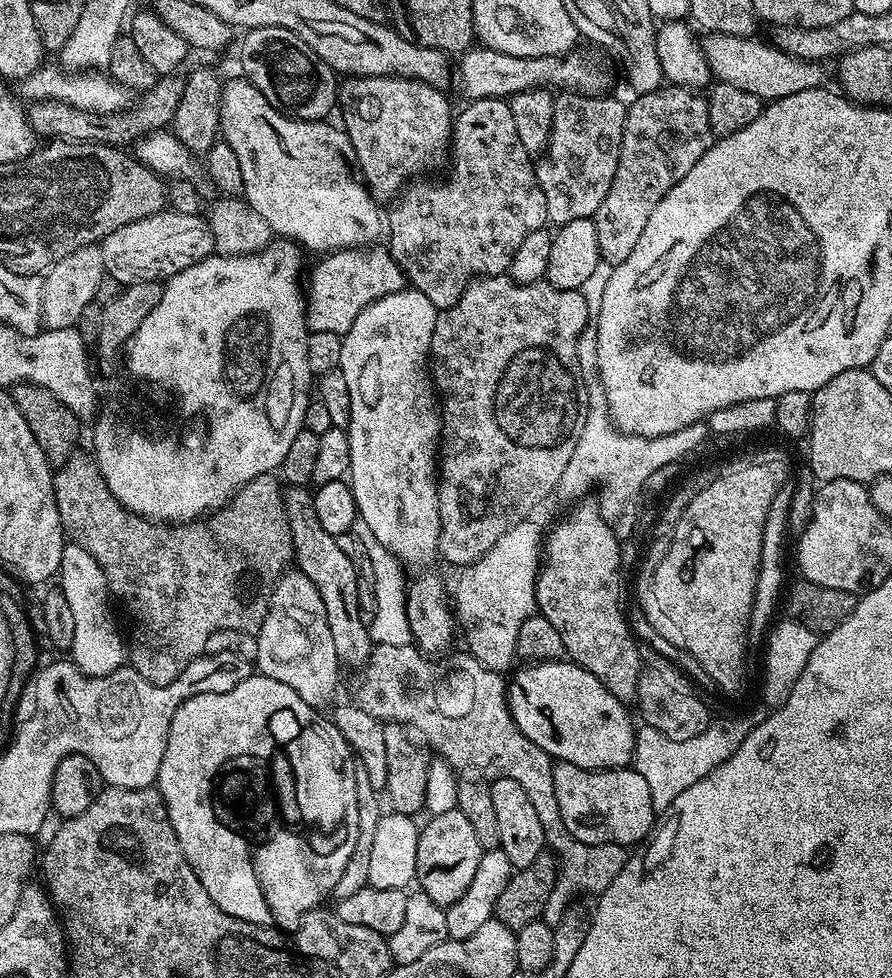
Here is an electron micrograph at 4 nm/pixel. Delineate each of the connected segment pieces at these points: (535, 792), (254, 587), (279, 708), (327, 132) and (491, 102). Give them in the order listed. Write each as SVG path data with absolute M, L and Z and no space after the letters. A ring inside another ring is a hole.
M415 643L402 646L377 644L373 647L368 663L362 669L364 677L356 688L355 703L360 705L366 714L374 714L374 718L381 722L403 724L413 733L424 735L423 743L433 753L446 763L456 773L457 777L465 780L483 780L491 782L498 778L514 778L522 790L530 797L534 811L538 814L538 822L542 822L545 841L550 842L558 867L556 881L550 890L550 898L546 898L546 906L542 919L550 925L562 922L562 914L566 909L577 903L576 896L599 897L600 893L622 874L622 866L626 866L630 855L629 849L622 844L584 844L575 840L564 828L564 819L558 810L558 798L554 798L554 774L552 757L542 750L542 746L534 746L512 717L508 709L508 689L506 680L499 672L487 668L471 655L467 650L456 652L453 656L445 655L441 664L435 664L435 659L429 658L416 647Z
M83 450L73 452L65 464L61 464L55 469L52 485L65 537L69 541L82 545L92 555L94 562L98 562L98 566L106 574L109 593L115 599L117 596L124 603L125 610L136 619L136 625L132 628L132 640L130 636L130 666L135 672L142 674L142 678L146 678L146 682L150 682L154 686L166 686L170 682L174 682L174 678L178 678L178 674L182 674L182 670L186 670L186 666L190 666L190 662L194 658L205 655L206 638L210 638L210 634L214 634L214 630L242 630L253 634L259 632L268 613L268 602L272 599L272 590L276 587L277 580L284 575L294 560L292 539L284 509L284 492L281 481L273 473L258 474L258 478L243 484L229 503L208 513L207 516L202 516L198 520L176 522L171 526L164 522L145 520L143 516L138 516L130 509L121 506L118 498L114 498L114 494L106 486L95 459L89 453L87 456Z
M253 674L242 682L238 682L238 686L234 686L234 690L198 694L194 698L186 698L180 703L178 710L174 714L174 718L170 722L170 734L168 735L166 754L162 754L162 766L156 775L155 787L160 789L164 805L168 811L168 817L170 818L170 826L174 826L174 834L178 838L182 854L186 854L186 858L190 862L194 874L202 882L206 894L226 914L230 914L234 918L245 920L251 924L263 924L281 930L295 929L303 916L312 911L313 908L321 907L325 903L324 899L329 899L332 896L334 882L338 882L338 878L342 875L342 870L346 870L346 862L350 862L350 854L354 854L354 842L358 842L358 790L354 790L354 774L356 773L358 764L353 757L352 749L348 747L348 743L344 741L342 734L336 729L336 725L332 723L331 719L324 717L323 720L320 715L321 713L317 709L312 708L306 702L302 702L302 698L298 698L298 694L294 694L294 690L290 690L290 686L286 686L286 682L278 682L269 676Z
M246 78L240 80L227 81L222 90L222 106L220 107L220 136L230 146L230 150L234 150L234 154L238 158L238 163L242 166L242 182L244 183L243 199L247 200L249 206L254 210L258 210L258 214L262 214L262 218L266 218L266 226L270 226L270 230L277 236L286 240L295 242L301 249L309 248L312 252L320 252L316 254L327 254L329 252L339 252L342 248L363 248L371 245L372 240L379 232L382 232L382 212L379 212L377 201L374 199L367 187L354 175L353 169L350 167L350 157L352 156L352 143L347 132L336 128L332 122L324 120L293 120L291 116L284 115L283 112L277 110L274 106L270 106L270 102L266 102L266 98L257 88Z
M495 96L465 105L461 112L459 109L452 125L452 169L448 177L440 185L413 183L386 212L386 232L392 235L386 241L388 251L404 272L407 283L426 294L437 310L454 306L473 280L507 273L514 250L518 250L534 230L548 224L546 194L542 194L542 186L536 177L533 157L528 155L518 138L509 101Z

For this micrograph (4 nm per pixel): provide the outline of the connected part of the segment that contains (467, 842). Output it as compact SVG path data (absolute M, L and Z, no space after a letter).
M456 807L446 810L446 814L431 817L427 822L428 825L420 828L418 838L415 883L419 891L434 898L434 902L447 906L458 902L458 898L466 894L486 849L478 842L478 834L474 834L474 826L470 826L466 814L459 812Z

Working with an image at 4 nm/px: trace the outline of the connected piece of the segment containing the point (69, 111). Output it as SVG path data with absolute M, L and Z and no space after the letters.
M173 74L157 79L156 84L139 97L141 100L137 104L135 101L127 110L112 112L108 116L78 110L74 106L57 100L31 101L27 105L26 111L30 126L36 131L37 137L43 138L45 141L83 140L113 146L132 146L140 137L167 129L171 125L174 110L178 110L178 102L182 102L183 89L184 80L179 75Z

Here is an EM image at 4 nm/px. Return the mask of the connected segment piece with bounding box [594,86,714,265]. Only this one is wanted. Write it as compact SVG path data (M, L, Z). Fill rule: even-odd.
M661 86L653 92L639 93L635 99L633 104L627 105L628 113L622 130L622 146L618 154L618 170L614 170L614 182L610 182L610 190L606 193L606 198L602 198L602 206L598 206L594 217L600 259L612 265L621 264L626 262L626 258L630 258L634 242L638 242L642 235L654 206L658 206L658 202L666 198L669 190L682 178L686 178L690 170L694 170L694 162L698 162L698 158L702 158L702 154L706 154L706 150L714 143L708 101L699 91Z

